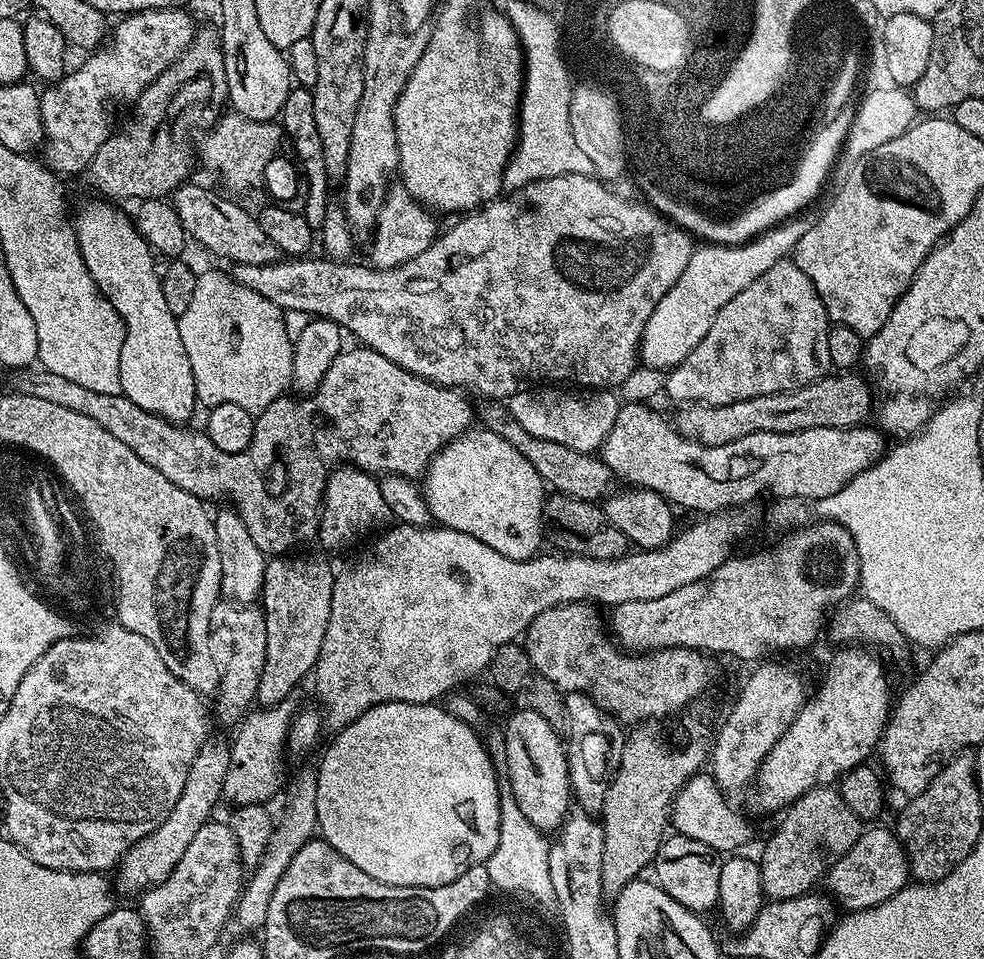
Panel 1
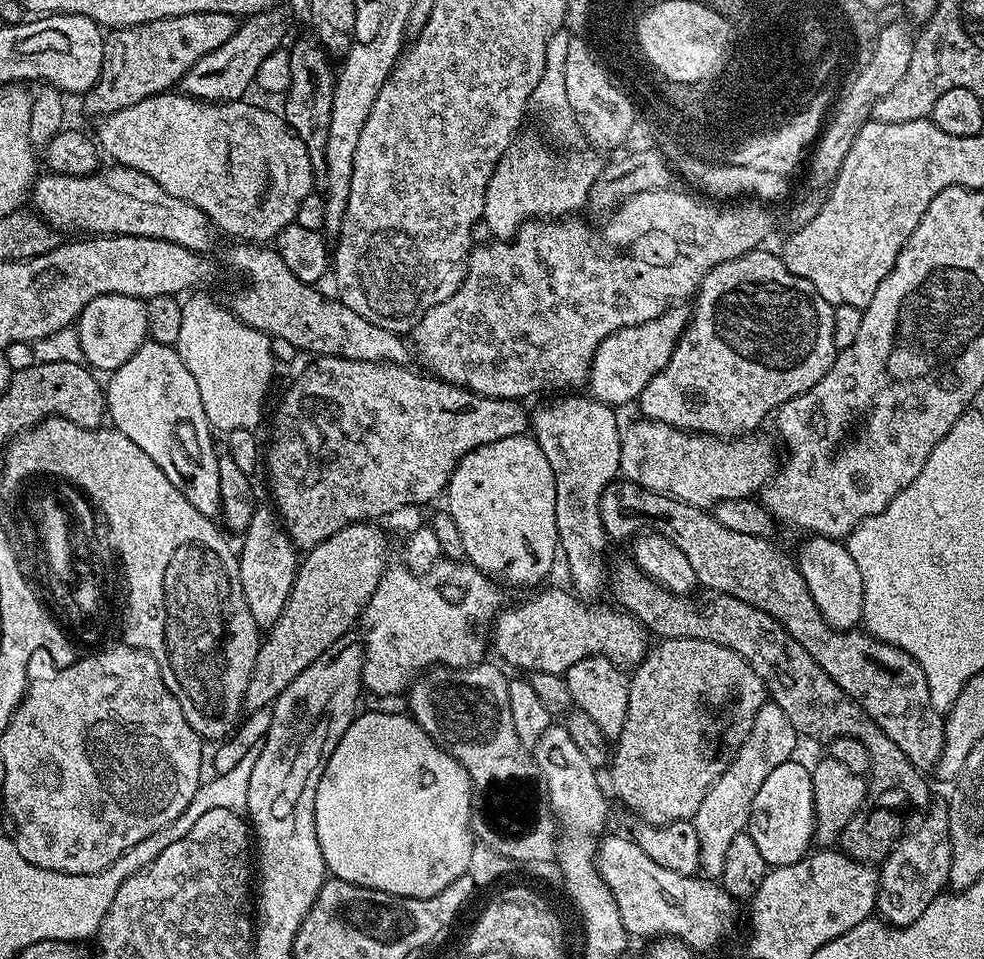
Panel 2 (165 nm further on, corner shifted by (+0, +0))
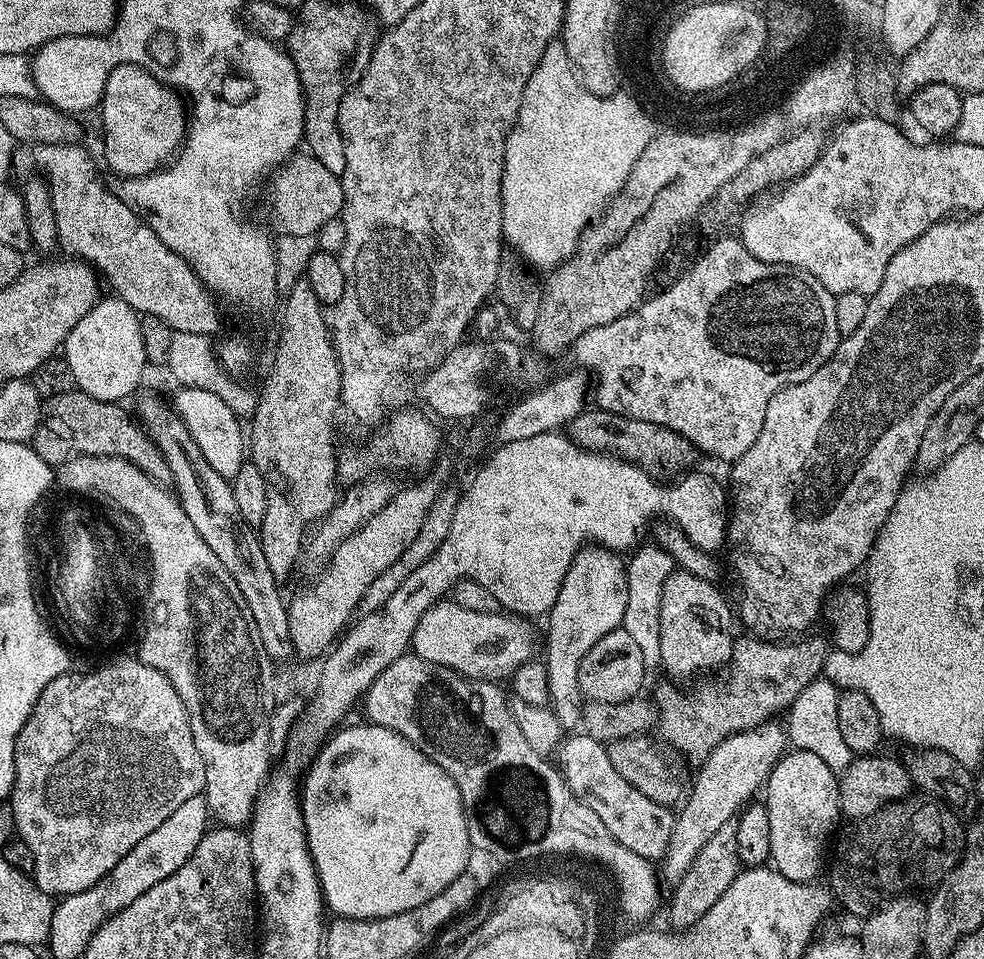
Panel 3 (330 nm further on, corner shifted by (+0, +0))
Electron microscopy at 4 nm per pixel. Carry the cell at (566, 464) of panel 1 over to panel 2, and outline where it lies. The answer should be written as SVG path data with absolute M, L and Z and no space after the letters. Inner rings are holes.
M623 478L613 480L602 490L600 517L604 523L605 534L613 541L628 542L637 534L645 532L657 532L670 538L670 542L674 542L674 546L678 546L678 550L686 554L697 581L701 585L704 584L705 589L730 594L770 614L770 618L777 620L799 642L802 650L806 650L806 654L810 654L810 658L814 658L814 662L818 662L818 666L822 666L822 670L826 670L826 674L830 674L830 678L834 678L834 682L838 682L838 686L842 686L842 690L846 690L846 694L850 694L850 698L858 702L860 709L871 720L878 722L878 726L882 726L882 734L886 734L886 738L892 739L898 745L898 750L902 750L902 754L910 758L915 768L928 770L935 765L944 745L945 717L932 705L930 686L926 682L926 674L920 663L910 654L906 654L906 650L882 642L866 630L832 628L826 622L826 618L822 618L806 586L804 576L800 573L797 561L793 557L791 560L786 553L779 552L771 544L771 539L738 534L738 530L726 530L726 526L722 526L722 522L718 522L711 511L690 506L686 502L675 500L666 494L658 494L654 490L646 490Z

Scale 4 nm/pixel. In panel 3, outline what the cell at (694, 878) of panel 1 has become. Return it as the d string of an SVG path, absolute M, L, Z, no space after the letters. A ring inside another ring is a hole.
M587 734L569 735L558 749L559 756L558 768L568 789L587 808L594 810L594 814L598 814L598 822L602 822L602 826L610 830L612 837L626 846L626 850L642 854L642 858L653 862L663 861L676 821L673 809L658 802L650 802L650 798L642 794L642 790L634 790L634 786L630 786L630 782L626 782L626 778L622 778L618 770L614 770L607 747Z

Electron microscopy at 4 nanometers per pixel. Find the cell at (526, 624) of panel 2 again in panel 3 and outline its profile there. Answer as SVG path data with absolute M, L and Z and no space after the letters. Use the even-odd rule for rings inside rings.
M441 598L434 606L424 609L418 626L412 631L411 651L426 662L437 664L443 668L454 670L459 676L466 676L470 680L491 680L504 682L511 678L526 662L530 662L537 655L536 632L531 628L527 619L515 614L498 612L479 612L478 610L465 610L458 606L451 598Z

